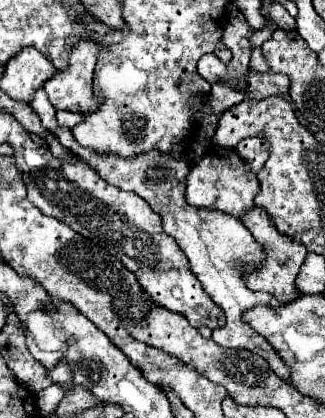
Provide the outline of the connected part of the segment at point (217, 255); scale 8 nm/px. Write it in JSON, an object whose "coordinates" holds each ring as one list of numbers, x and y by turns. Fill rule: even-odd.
{"coordinates":[[38,88,38,92,32,96,30,106,40,116,42,126,46,130,54,130,60,144,64,148,68,148,70,152,74,152,90,168,94,168,100,178,104,178,112,186,118,186,120,190,136,192,140,198,144,198,150,204,150,208,156,214,160,214,164,232,178,242,178,246,190,260,192,272,196,274,196,278,200,280,204,290,210,294,210,298,226,314,226,324,212,332,212,340,224,348,244,348,258,356,264,356,264,360,270,364,270,368,286,384,290,384,292,374,290,374,290,368,284,364,284,360,280,360,280,354,272,348,272,344,268,344,268,340,264,340,264,336,260,336,248,322,242,320,242,314,252,310,252,306,270,306,270,308,284,306,272,294,254,292,246,286,246,276,250,272,254,272,256,268,260,268,260,264,264,264,266,252,254,240,254,236,248,232,248,228,244,228,244,224,240,220,236,220,234,216,226,216,224,212,212,212,212,210,204,210,204,208,192,208,186,204,184,188,186,188,186,176,190,172,188,160,184,160,184,158,174,160,170,154,164,154,164,152,148,152,148,154,132,158,132,160,100,156,100,154,92,152,90,148,80,146,68,128,56,126,56,110,50,104,50,100,42,88]]}

